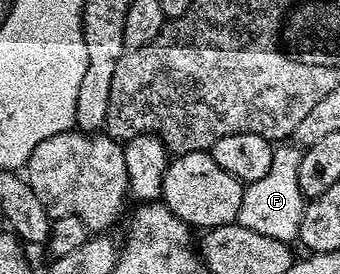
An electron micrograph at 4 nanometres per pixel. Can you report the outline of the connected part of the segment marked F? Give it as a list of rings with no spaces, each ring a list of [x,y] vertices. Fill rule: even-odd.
[[[274,147],[271,158],[271,170],[259,178],[259,182],[248,185],[243,194],[241,209],[236,223],[247,226],[247,230],[255,230],[259,234],[267,234],[276,240],[296,241],[299,237],[299,226],[305,213],[306,199],[299,190],[299,166],[302,149]]]

